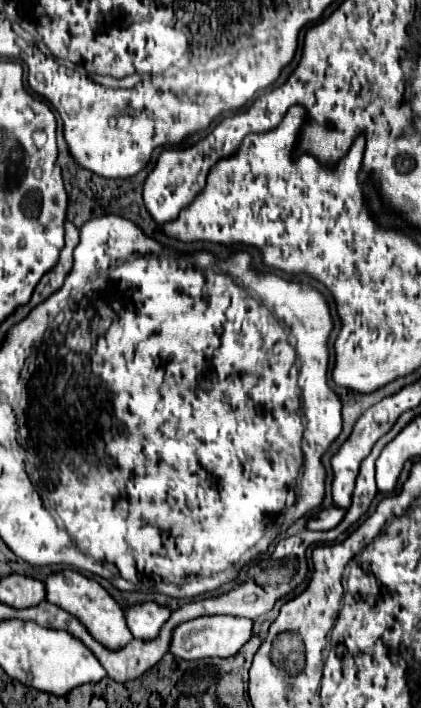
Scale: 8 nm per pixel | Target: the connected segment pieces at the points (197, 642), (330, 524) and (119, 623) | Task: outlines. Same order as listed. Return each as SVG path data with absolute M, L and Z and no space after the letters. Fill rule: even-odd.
M214 615L198 617L182 623L174 629L170 653L180 659L204 659L204 657L232 657L252 639L252 619L232 617L232 615Z
M336 507L322 509L318 515L314 515L308 521L308 529L310 531L328 531L328 529L334 529L344 519L344 513L346 513L346 509L336 509Z
M66 569L52 573L46 579L46 599L72 613L88 629L88 633L92 633L92 637L96 637L96 641L100 641L106 649L122 649L124 645L128 645L128 641L132 641L132 633L124 621L124 611L118 601L110 597L102 585L76 571Z

